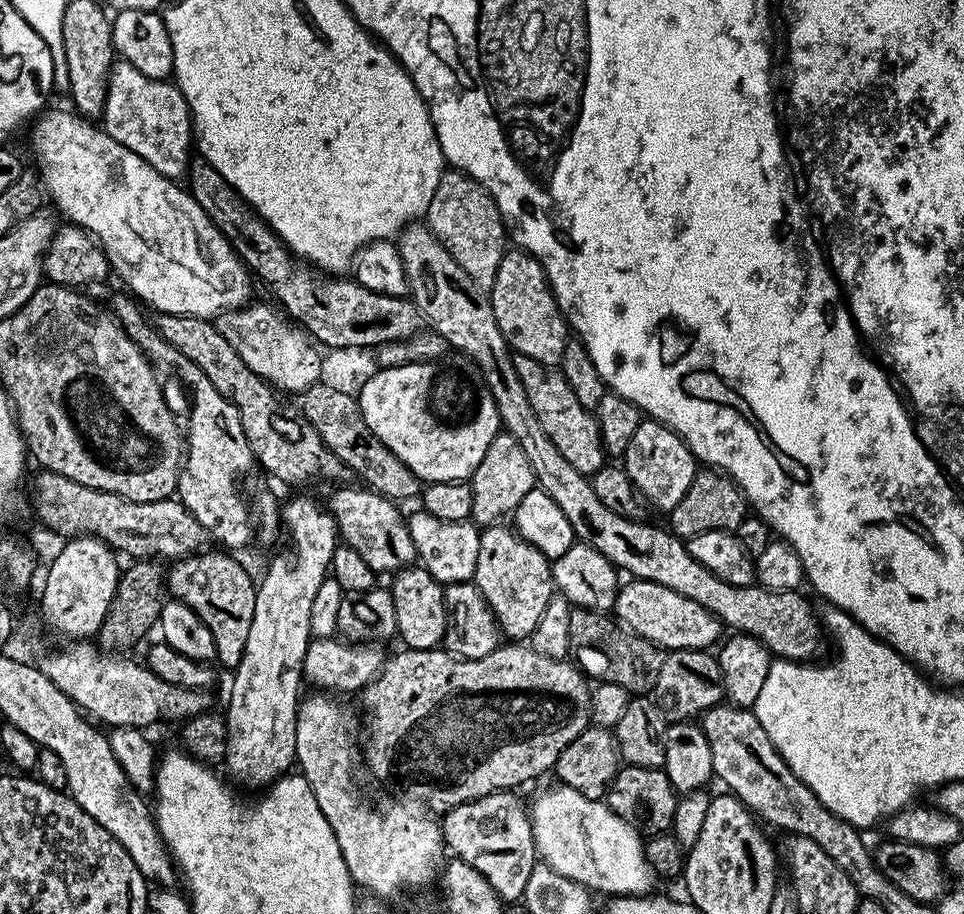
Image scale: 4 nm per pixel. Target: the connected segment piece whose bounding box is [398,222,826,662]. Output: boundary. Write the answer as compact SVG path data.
M413 222L400 233L398 237L398 247L400 257L406 270L409 295L414 304L416 304L425 319L431 324L431 327L448 340L451 349L460 350L474 361L473 365L477 368L484 384L491 392L494 398L495 406L498 407L498 414L503 429L510 433L522 446L522 452L526 458L530 458L530 466L536 475L538 487L562 509L562 514L566 514L566 520L574 530L576 540L594 546L598 554L606 554L606 558L621 573L637 580L649 580L658 582L678 594L682 598L690 598L690 602L698 602L706 610L710 610L712 615L720 619L721 625L728 624L737 633L758 638L766 645L768 651L773 657L781 660L795 660L797 662L812 662L817 659L816 656L823 650L824 644L820 639L826 636L826 629L819 615L812 613L812 604L806 597L800 596L799 591L795 592L775 592L769 588L759 586L730 586L730 582L722 582L718 574L710 574L702 562L695 558L690 558L687 543L681 537L675 536L667 527L655 528L644 520L631 520L622 514L614 514L594 494L594 486L591 479L582 476L566 458L562 458L562 453L558 451L558 446L550 442L550 434L542 430L542 422L538 422L538 414L534 414L534 406L530 406L530 398L526 395L526 389L522 386L522 380L518 378L514 354L505 340L505 336L498 328L497 318L494 317L494 310L491 299L487 293L479 288L468 274L450 258L446 246L434 238L434 234L428 229L427 223Z

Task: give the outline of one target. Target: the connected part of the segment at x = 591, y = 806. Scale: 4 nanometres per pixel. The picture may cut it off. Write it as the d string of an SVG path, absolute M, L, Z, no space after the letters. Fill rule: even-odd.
M557 783L556 788L548 788L545 792L540 792L536 796L536 801L530 804L530 819L532 821L532 833L534 834L534 842L539 859L545 864L549 864L554 871L562 874L566 878L570 878L574 882L583 884L585 888L596 892L608 892L612 896L642 896L649 891L652 880L654 881L654 873L648 864L648 859L644 856L644 844L642 843L641 833L632 828L626 822L622 822L622 818L618 818L618 814L614 814L614 810L610 810L604 800L591 800L586 798L586 794L578 794L578 790L570 790L570 786Z

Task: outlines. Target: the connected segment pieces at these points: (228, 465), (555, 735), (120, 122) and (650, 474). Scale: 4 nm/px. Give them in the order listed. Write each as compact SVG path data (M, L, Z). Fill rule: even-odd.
M123 295L113 298L111 311L119 320L124 333L144 351L144 357L151 362L152 367L161 377L173 376L174 379L181 380L188 387L189 394L192 395L192 409L188 412L188 428L186 424L186 455L182 460L183 471L176 479L175 495L180 503L186 506L186 510L190 510L190 514L194 514L194 518L198 518L198 522L202 522L209 537L220 543L217 545L221 549L244 548L251 542L252 536L254 540L254 524L250 519L249 501L247 504L243 494L240 493L240 479L251 468L254 468L254 461L250 446L246 442L246 434L242 434L242 418L238 418L238 410L232 401L222 398L222 394L218 394L218 390L214 390L210 378L206 378L206 374L202 374L202 370L198 370L198 366L194 366L194 362L190 362L190 358L186 358L186 354L182 354L182 350L174 350L174 346L170 346L170 342L166 342L166 338L160 336L150 320L144 317L145 309L131 295Z
M508 642L503 646L495 648L490 654L486 654L486 658L474 658L473 660L461 660L458 656L453 656L451 652L447 650L441 650L439 647L427 648L426 650L418 650L417 648L410 648L407 650L400 650L397 656L389 655L386 660L387 667L392 667L392 676L388 673L388 670L381 671L380 675L372 681L371 684L366 685L362 689L362 697L364 696L364 704L368 707L368 720L366 716L366 732L368 728L368 744L366 740L366 763L373 773L377 777L388 776L392 772L392 767L396 764L396 769L393 770L392 776L400 784L405 784L408 788L425 788L423 799L426 801L427 807L431 809L433 813L443 814L449 812L451 808L457 808L462 806L466 802L471 800L477 800L483 796L488 796L492 792L503 792L505 790L519 789L519 784L524 784L527 780L536 780L543 772L551 773L556 767L558 762L558 754L562 754L562 750L566 750L566 746L570 746L570 742L574 742L574 738L578 738L578 734L582 734L582 730L586 730L590 727L590 721L592 718L592 688L590 687L590 681L575 663L569 662L567 659L555 660L554 658L546 658L546 654L538 654L532 647L524 642Z
M113 59L112 68L108 71L102 127L114 142L122 142L126 150L134 150L142 162L154 166L158 174L167 176L169 180L179 181L187 173L188 147L193 147L194 129L186 98L175 83L146 78L146 74L142 74L142 70L134 70L130 62Z
M644 418L634 438L630 438L630 446L626 446L622 467L645 501L655 511L657 508L668 514L674 506L678 506L678 502L682 502L682 498L686 498L686 490L690 490L690 482L694 482L698 471L698 461L673 428L667 428L659 420Z

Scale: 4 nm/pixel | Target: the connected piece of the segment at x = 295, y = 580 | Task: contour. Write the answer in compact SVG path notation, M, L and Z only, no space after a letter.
M296 496L282 508L282 524L288 528L288 536L292 539L292 552L284 552L281 556L276 556L272 560L272 565L264 572L264 577L259 577L256 590L256 601L254 602L254 622L250 622L250 634L246 638L246 650L242 654L242 662L231 673L232 693L228 696L228 712L226 711L226 723L228 725L228 753L224 756L224 764L228 772L240 784L245 784L248 788L260 788L271 786L289 771L288 767L293 767L296 758L296 709L300 707L302 691L300 684L304 680L304 662L310 656L310 641L313 639L310 628L310 610L313 609L314 596L318 593L319 586L325 577L329 575L334 558L334 550L338 547L338 533L336 531L336 519L332 517L331 511L327 507L320 508L316 500L311 500L308 496Z

